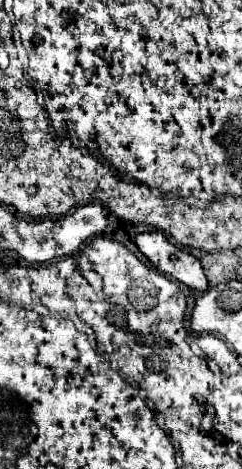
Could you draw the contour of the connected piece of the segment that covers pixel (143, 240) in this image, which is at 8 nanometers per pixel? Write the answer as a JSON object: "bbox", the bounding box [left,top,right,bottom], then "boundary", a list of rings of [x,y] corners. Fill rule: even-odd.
{"bbox":[135,232,207,290],"boundary":[[[161,232],[137,234],[135,244],[139,252],[163,274],[169,274],[193,290],[207,290],[207,278],[203,274],[201,262],[195,256],[173,246]]]}

